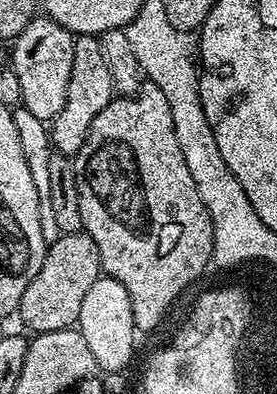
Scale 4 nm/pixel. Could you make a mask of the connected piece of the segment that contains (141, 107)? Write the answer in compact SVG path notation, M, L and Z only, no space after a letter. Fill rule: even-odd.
M146 83L133 95L118 95L92 119L88 139L73 158L76 191L80 191L82 228L100 251L102 273L128 291L135 330L154 329L166 317L174 300L201 275L214 256L212 219L192 183L188 163L180 155L172 127L172 107L160 87Z

